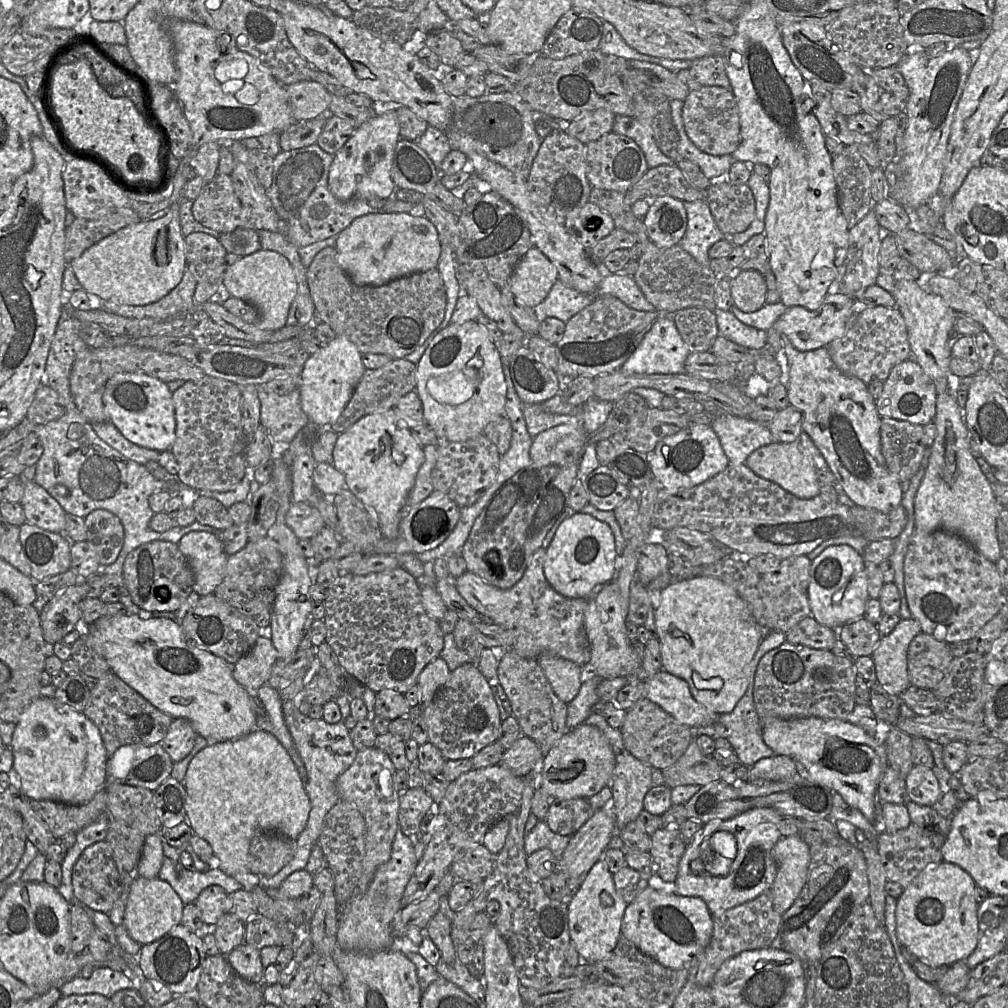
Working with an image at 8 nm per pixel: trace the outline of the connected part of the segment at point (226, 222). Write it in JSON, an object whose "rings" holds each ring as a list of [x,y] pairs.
{"rings":[[[218,174],[193,201],[192,213],[203,226],[219,233],[239,227],[252,228],[248,211],[236,195],[230,175]]]}

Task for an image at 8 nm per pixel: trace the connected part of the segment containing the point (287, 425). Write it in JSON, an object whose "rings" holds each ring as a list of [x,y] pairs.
{"rings":[[[257,386],[260,401],[260,424],[267,430],[273,443],[289,444],[309,422],[300,405],[299,389],[287,395],[267,393]]]}

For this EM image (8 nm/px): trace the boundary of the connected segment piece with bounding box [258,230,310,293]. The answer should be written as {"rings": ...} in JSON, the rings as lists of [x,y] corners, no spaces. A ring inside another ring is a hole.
{"rings":[[[258,230],[258,235],[261,249],[276,251],[288,259],[295,274],[298,291],[310,293],[306,278],[306,268],[301,263],[298,248],[287,239],[284,233],[281,232]]]}

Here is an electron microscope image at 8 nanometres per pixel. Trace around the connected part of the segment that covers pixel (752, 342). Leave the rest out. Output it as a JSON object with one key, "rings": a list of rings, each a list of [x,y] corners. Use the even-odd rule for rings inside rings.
{"rings":[[[717,307],[714,314],[720,335],[744,347],[752,349],[767,347],[767,331],[742,323],[731,311],[724,311]]]}

